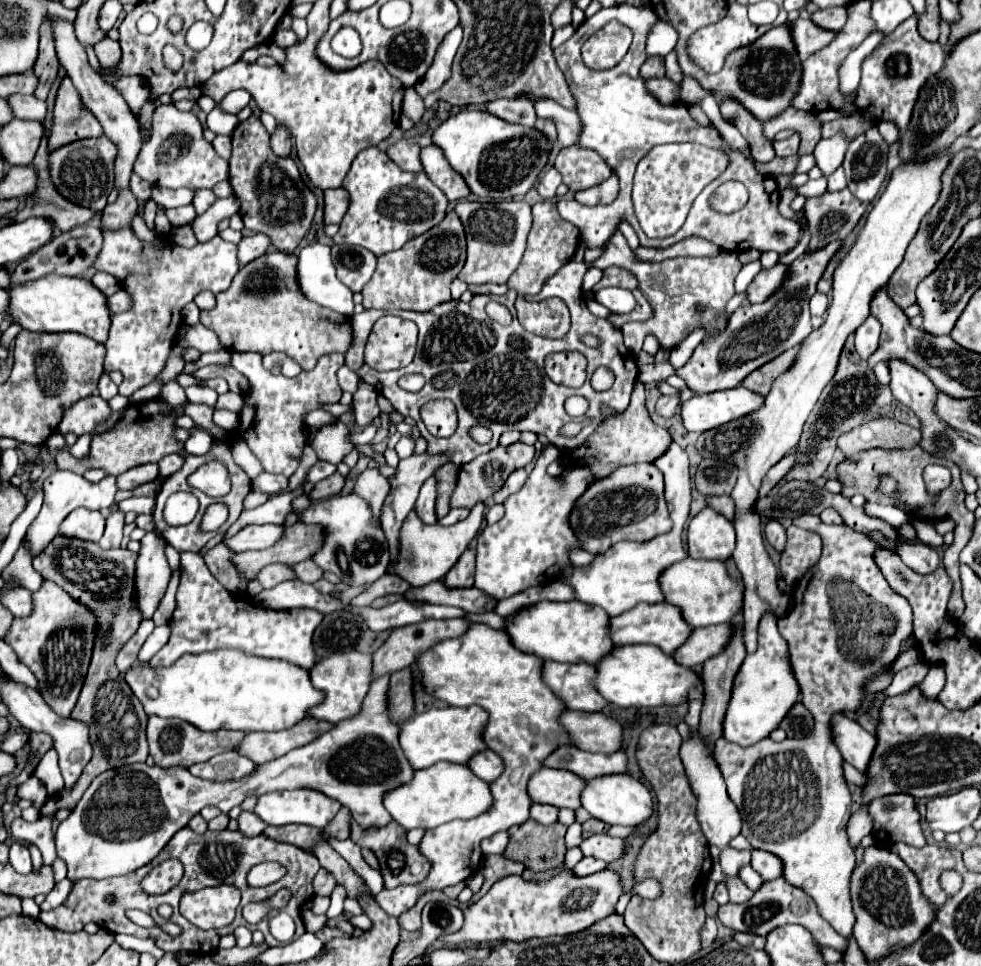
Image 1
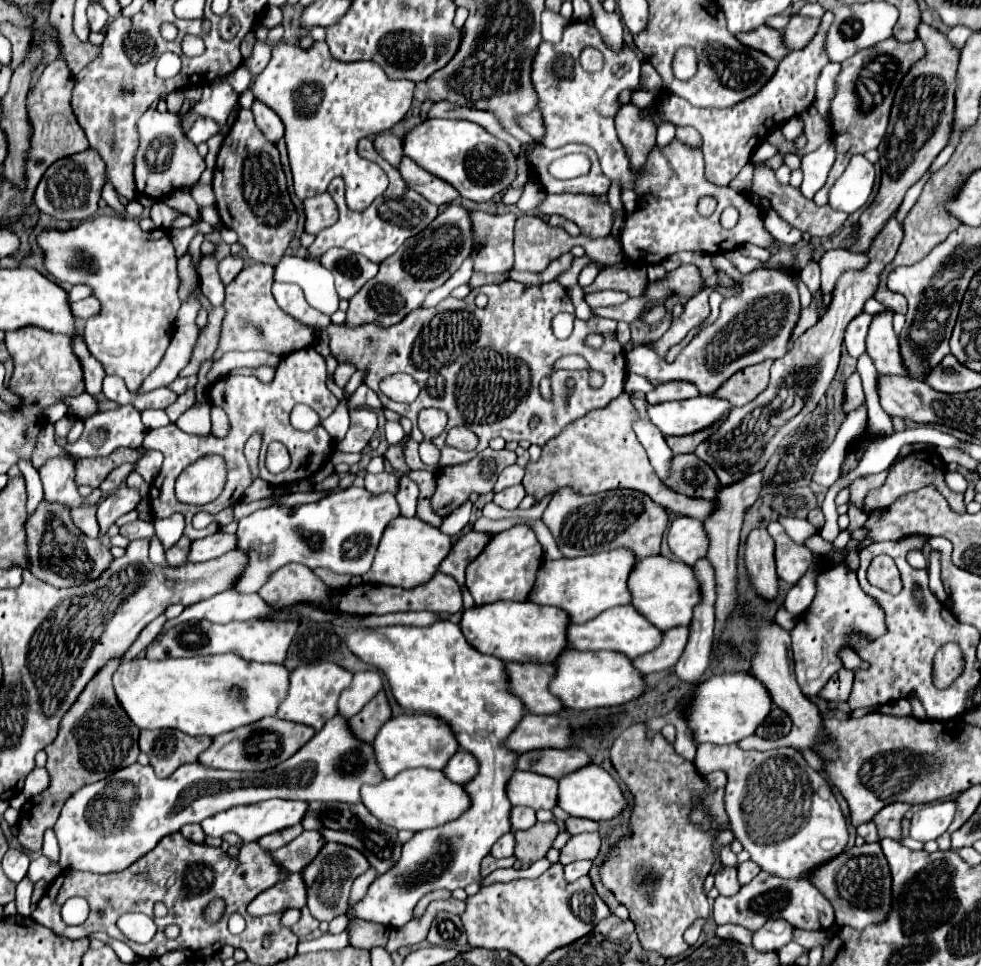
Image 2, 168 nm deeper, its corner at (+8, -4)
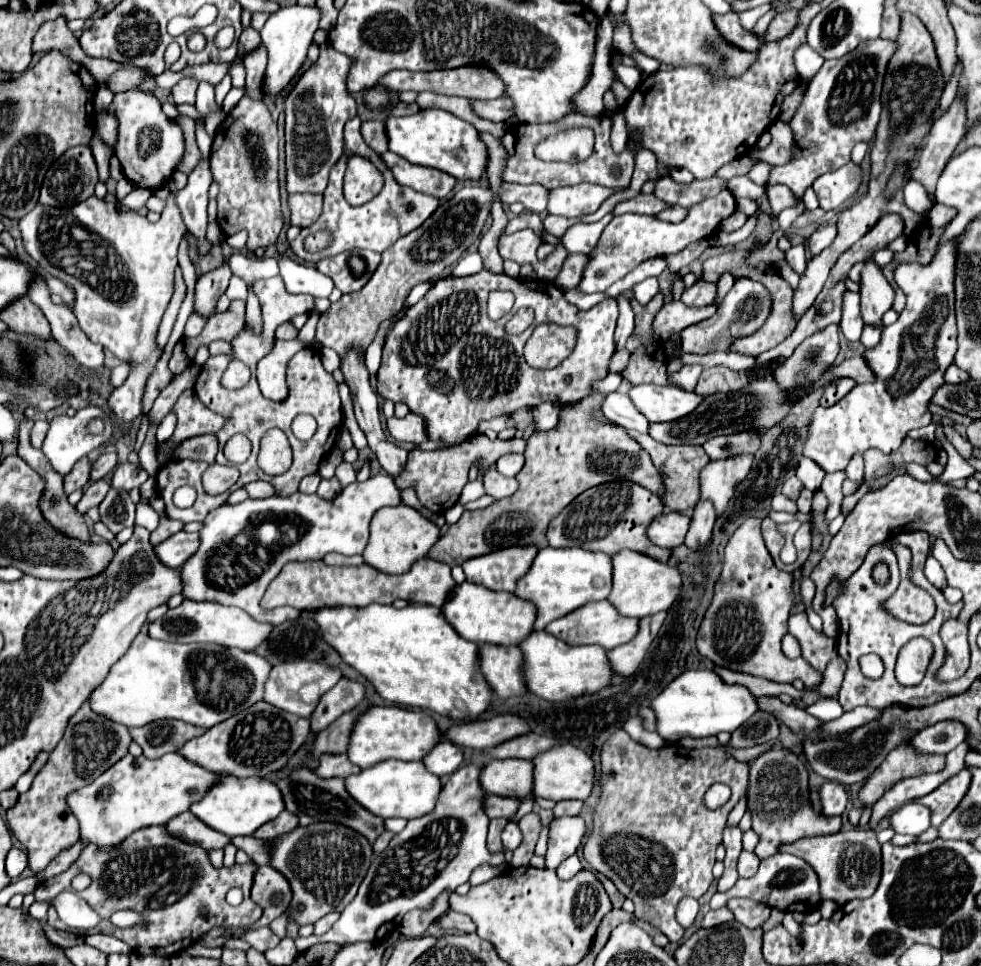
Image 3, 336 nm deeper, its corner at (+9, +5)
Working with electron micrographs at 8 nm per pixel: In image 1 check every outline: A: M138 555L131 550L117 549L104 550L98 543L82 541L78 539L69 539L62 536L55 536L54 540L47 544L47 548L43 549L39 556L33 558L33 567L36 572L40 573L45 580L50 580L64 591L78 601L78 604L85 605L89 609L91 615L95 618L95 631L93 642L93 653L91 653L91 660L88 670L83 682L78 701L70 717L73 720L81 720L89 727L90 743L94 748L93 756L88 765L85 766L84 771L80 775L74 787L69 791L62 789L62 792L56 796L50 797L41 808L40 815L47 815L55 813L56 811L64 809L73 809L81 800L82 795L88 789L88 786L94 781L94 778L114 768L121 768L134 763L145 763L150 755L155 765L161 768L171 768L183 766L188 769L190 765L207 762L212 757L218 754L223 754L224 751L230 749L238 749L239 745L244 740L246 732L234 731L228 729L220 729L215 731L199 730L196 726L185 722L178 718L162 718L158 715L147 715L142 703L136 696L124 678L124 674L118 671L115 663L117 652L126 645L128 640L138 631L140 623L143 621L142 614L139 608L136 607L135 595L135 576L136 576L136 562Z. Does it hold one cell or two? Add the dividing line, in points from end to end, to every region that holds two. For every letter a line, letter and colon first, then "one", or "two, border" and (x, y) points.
A: two, border (149, 715), (144, 731), (149, 754)

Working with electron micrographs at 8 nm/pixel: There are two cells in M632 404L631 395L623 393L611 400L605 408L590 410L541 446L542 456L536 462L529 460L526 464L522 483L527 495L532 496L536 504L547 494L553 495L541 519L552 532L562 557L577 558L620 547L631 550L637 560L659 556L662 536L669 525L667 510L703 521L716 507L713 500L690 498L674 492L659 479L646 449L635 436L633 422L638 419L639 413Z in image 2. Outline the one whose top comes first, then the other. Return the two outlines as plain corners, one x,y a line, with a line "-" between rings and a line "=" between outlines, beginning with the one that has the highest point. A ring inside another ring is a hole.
623,393
611,400
605,408
590,410
588,414
574,420
558,436
541,446
542,456
526,464
522,483
525,492
538,504
547,494
555,494
569,487
580,495
596,495
607,490
629,489
642,492
665,510
678,515
703,521
713,513
714,501
705,498
690,498
668,489
661,481
648,459
646,449
640,444
633,430
633,422
639,417
632,405
631,395
=
564,487
553,494
549,503
541,519
552,532
562,557
577,558
620,547
631,550
637,560
660,555
669,515
663,506
655,504
642,492
616,489
596,495
580,495

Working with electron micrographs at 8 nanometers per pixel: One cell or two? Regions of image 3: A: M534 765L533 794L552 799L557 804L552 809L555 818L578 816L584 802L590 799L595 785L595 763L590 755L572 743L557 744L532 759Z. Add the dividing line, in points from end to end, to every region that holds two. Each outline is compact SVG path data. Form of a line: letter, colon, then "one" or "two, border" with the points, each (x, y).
A: two, border (556, 802), (568, 799), (578, 799), (583, 802)

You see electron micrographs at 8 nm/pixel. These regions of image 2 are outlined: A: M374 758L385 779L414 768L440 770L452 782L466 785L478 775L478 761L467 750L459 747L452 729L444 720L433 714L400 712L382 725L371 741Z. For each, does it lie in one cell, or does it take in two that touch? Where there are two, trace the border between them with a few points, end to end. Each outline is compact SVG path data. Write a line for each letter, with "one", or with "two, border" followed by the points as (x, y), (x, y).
A: two, border (459, 747), (449, 759), (441, 770)

